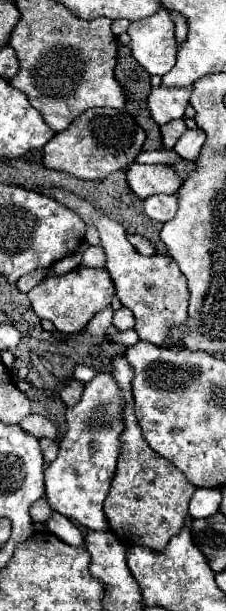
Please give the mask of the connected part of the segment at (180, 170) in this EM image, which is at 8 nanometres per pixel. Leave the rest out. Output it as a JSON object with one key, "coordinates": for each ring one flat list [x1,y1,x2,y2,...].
{"coordinates":[[180,157,180,161,178,161,178,163,174,163,174,165,170,165,170,167,176,171,176,175,178,175,180,179,188,179,188,177,190,177,190,173,198,169,196,161,190,161,190,159,182,159,182,157]]}

